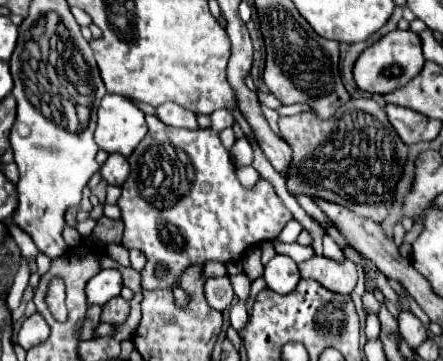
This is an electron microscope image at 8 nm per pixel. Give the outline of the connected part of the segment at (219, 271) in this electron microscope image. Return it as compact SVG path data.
M209 262L203 266L203 278L213 278L213 276L227 276L227 268L217 264L217 262Z

